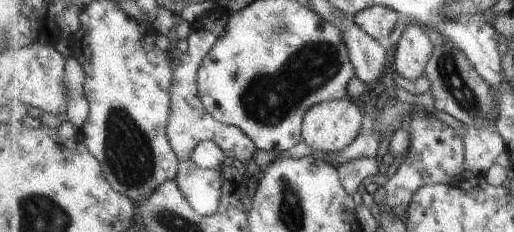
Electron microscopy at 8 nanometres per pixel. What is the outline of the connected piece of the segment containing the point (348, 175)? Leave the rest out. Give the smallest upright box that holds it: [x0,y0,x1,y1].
[339,156,384,193]

